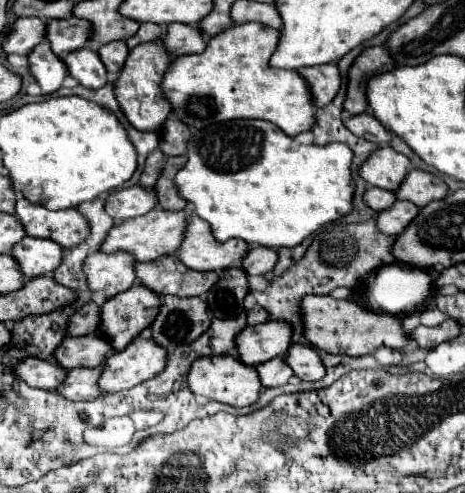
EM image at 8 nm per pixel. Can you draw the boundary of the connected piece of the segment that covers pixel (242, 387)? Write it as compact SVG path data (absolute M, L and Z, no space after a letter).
M212 355L212 357L200 357L194 361L190 373L188 373L188 385L190 391L196 395L204 395L212 401L228 403L234 407L246 407L258 401L262 393L262 383L258 379L258 371L252 365L242 363L238 357L232 355Z

